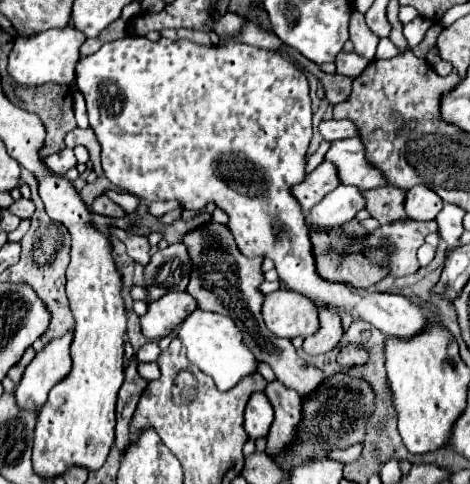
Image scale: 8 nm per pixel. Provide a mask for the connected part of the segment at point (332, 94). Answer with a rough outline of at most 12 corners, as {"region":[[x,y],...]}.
{"region":[[281,46],[303,70],[315,74],[329,104],[351,94],[351,78],[325,74],[317,64],[301,58],[297,50]]}

